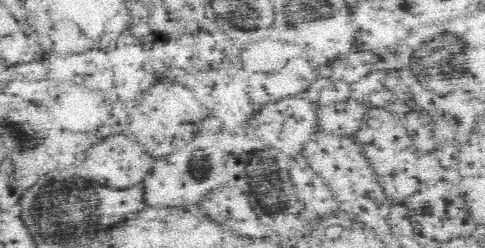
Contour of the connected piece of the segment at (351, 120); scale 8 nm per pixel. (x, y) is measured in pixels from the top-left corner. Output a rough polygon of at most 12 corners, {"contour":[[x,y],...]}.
{"contour":[[352,99],[320,108],[320,128],[352,134],[368,104]]}

